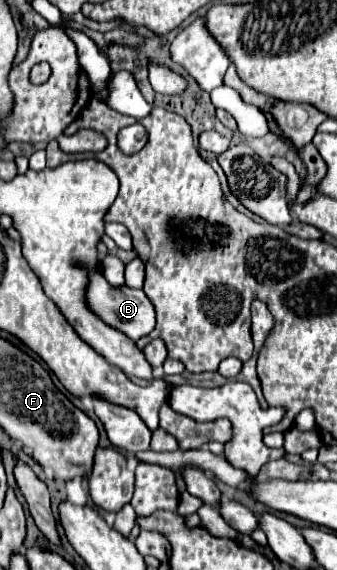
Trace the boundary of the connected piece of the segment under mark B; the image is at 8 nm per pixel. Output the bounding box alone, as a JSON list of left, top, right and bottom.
[85,265,155,341]

